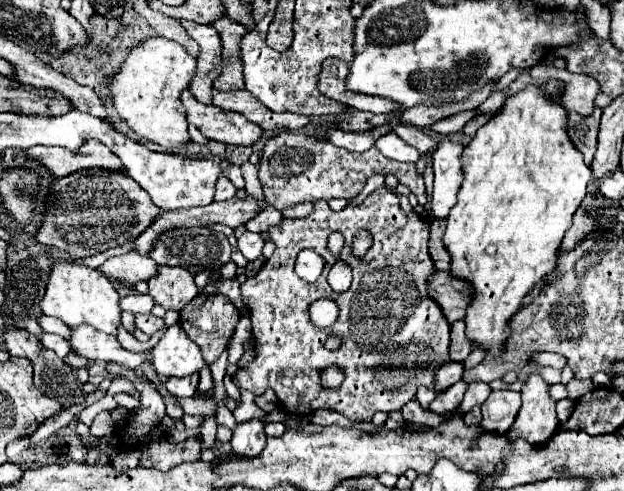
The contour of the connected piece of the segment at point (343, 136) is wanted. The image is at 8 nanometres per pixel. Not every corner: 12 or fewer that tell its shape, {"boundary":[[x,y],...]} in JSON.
{"boundary":[[391,125],[347,133],[329,129],[327,139],[333,145],[367,151]]}

